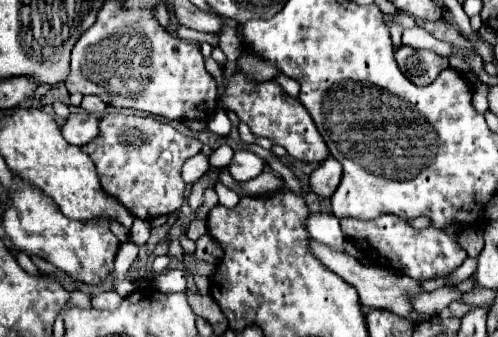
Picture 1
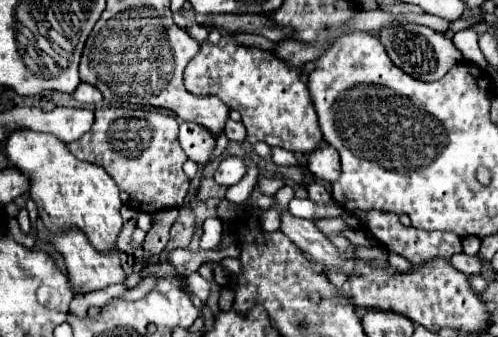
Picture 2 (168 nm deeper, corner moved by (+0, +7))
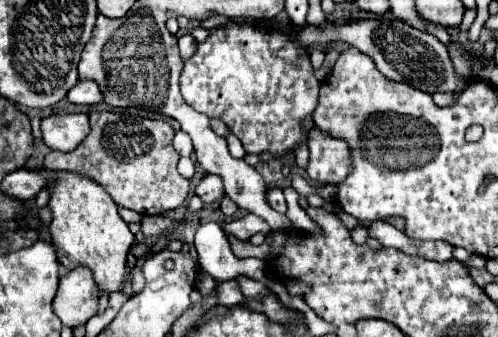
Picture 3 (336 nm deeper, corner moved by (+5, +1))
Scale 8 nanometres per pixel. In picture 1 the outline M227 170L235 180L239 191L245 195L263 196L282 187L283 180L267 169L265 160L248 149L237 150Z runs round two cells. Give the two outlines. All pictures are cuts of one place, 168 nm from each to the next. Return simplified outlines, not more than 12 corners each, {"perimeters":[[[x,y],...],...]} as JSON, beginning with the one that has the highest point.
{"perimeters":[[[248,149],[237,150],[227,170],[237,182],[267,170],[265,160]],[[270,169],[245,182],[235,181],[245,195],[263,196],[284,185]]]}

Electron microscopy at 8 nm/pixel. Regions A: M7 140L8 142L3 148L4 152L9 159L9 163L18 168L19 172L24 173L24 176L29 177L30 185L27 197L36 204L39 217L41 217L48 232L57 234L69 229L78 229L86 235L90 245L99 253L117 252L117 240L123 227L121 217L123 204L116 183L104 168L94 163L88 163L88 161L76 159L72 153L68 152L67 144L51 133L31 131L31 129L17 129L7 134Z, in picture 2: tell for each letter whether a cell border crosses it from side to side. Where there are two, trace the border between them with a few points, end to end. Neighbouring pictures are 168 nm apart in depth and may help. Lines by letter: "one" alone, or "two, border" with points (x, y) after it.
A: one

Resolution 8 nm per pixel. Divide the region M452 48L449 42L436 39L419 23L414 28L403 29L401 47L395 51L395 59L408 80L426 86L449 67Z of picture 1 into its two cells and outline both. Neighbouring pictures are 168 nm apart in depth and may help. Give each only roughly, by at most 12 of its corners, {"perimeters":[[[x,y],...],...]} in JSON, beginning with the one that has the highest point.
{"perimeters":[[[417,24],[405,28],[401,45],[450,57],[453,46]],[[406,45],[395,51],[402,74],[432,84],[449,57]]]}

